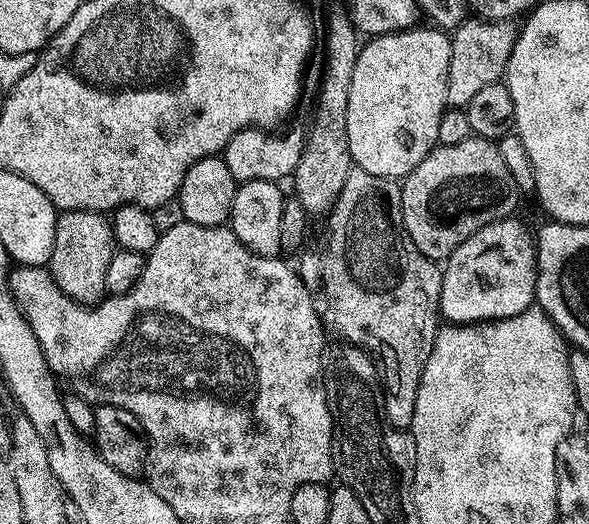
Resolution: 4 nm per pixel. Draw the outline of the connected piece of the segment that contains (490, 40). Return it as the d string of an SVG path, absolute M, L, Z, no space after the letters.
M468 17L454 28L451 35L451 56L449 57L449 81L447 101L450 106L466 108L469 101L485 85L500 82L507 74L509 57L517 41L521 27L515 19L481 19Z

